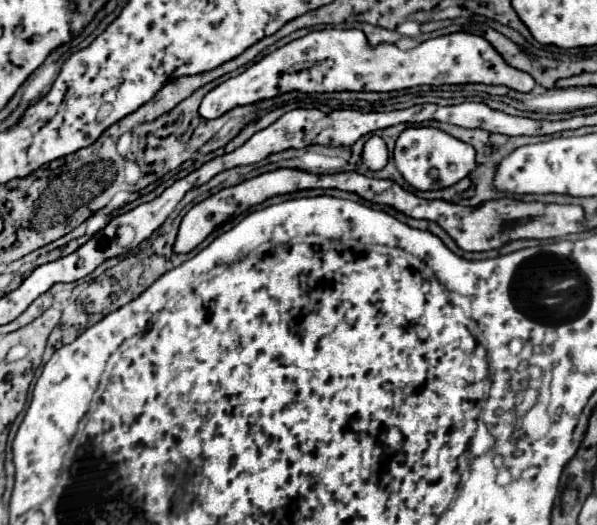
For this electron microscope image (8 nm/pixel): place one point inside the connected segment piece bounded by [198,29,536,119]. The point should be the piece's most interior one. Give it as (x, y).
(331, 60)

